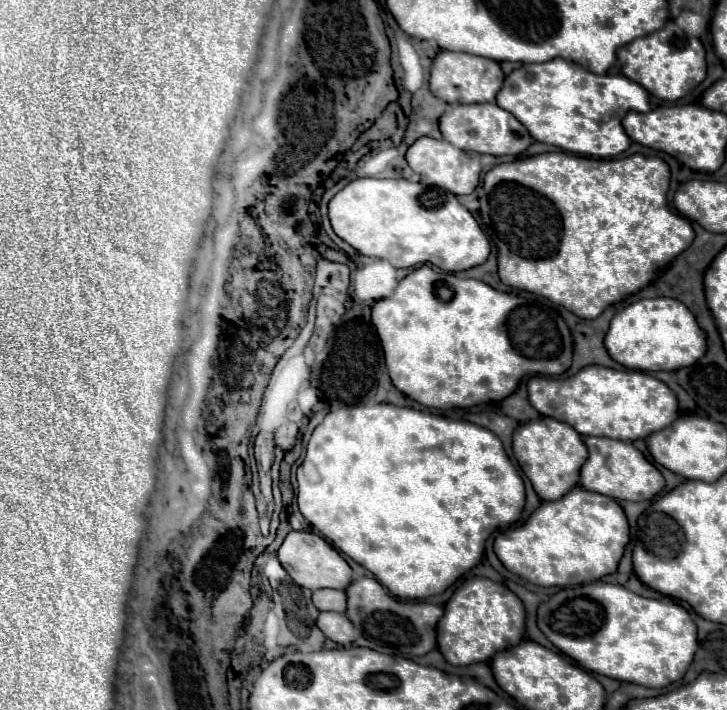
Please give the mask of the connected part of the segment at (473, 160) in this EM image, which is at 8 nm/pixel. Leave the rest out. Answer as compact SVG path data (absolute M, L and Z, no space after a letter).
M430 137L418 139L414 145L410 145L406 153L406 161L412 167L412 171L422 177L420 179L422 183L444 187L446 191L452 191L454 195L470 195L480 181L480 153L462 151L444 139L440 141Z

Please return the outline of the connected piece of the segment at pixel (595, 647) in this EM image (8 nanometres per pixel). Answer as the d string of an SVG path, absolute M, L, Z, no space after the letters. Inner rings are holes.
M604 581L552 595L538 607L538 627L584 669L654 689L680 681L698 647L696 625L682 605L670 599L648 599Z

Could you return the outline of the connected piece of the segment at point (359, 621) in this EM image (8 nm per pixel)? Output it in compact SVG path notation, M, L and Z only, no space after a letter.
M362 577L350 583L346 589L348 595L348 619L354 623L364 637L374 639L376 643L388 645L394 649L396 655L404 657L420 657L426 655L436 647L436 623L444 609L432 603L414 603L414 601L400 601L392 597L376 579Z

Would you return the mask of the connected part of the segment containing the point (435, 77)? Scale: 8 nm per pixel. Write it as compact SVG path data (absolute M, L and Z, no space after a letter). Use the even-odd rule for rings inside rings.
M440 51L430 71L430 91L446 103L494 103L496 93L504 83L504 73L494 59L476 57L470 53Z

